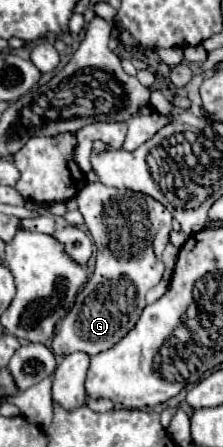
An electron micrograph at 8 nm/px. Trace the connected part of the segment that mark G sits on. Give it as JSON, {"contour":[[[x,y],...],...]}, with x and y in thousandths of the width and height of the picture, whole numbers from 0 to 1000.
{"contour":[[[422,407],[350,430],[350,470],[430,546],[430,604],[350,658],[314,698],[260,720],[233,756],[251,796],[386,787],[404,796],[502,779],[619,720],[655,653],[726,626],[726,564],[762,541],[771,479],[664,434],[529,425]]]}

